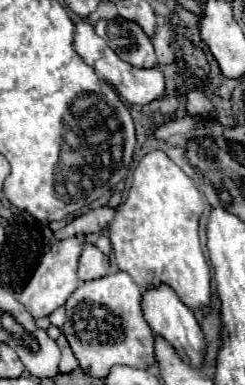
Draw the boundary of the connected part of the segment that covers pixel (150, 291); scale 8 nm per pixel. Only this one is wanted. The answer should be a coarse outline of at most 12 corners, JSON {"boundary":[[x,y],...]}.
{"boundary":[[166,283],[142,291],[142,315],[190,365],[202,365],[194,313]]}

